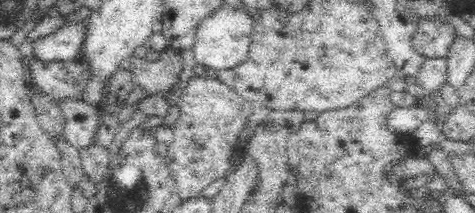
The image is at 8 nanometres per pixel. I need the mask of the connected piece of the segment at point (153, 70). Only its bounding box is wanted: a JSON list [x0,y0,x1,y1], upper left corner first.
[133,50,182,95]

